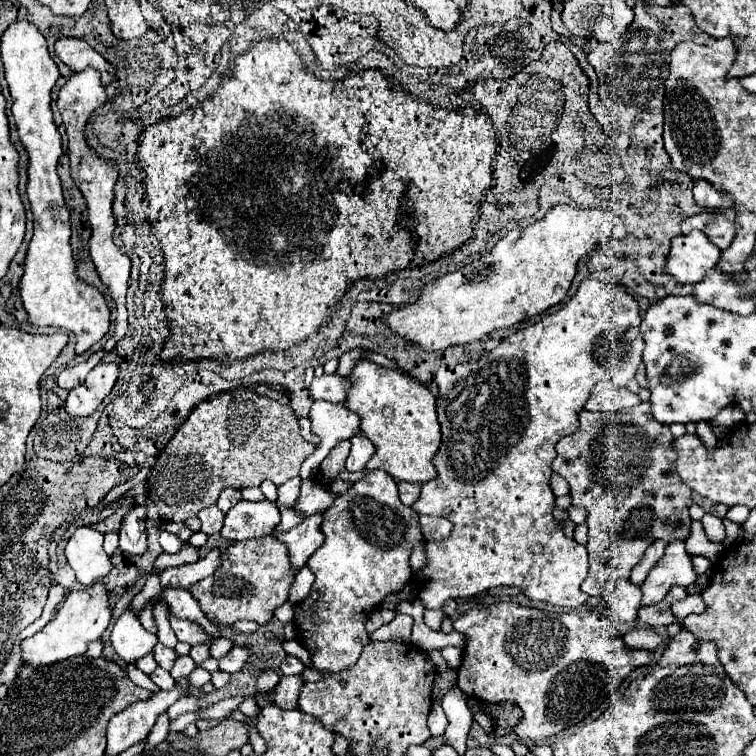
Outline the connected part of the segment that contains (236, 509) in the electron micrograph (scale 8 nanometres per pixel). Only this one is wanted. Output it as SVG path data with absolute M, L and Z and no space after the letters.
M268 499L260 503L240 501L226 513L220 535L228 541L260 539L272 535L278 523L280 523L280 511L276 503Z

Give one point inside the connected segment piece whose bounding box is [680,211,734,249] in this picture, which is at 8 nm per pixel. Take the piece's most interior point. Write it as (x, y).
(720, 232)

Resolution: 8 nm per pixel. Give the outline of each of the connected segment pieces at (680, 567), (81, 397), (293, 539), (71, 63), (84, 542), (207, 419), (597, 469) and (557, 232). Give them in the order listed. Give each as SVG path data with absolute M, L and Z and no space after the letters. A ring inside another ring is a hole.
M668 543L662 559L652 567L646 581L640 585L642 589L642 607L660 603L670 587L680 585L688 587L696 581L696 571L692 571L692 557L688 555L684 543Z
M100 363L96 365L86 381L72 389L66 399L66 413L74 417L90 417L104 397L112 391L118 379L118 365L116 363Z
M316 513L304 519L300 525L292 527L290 531L274 535L280 543L288 547L288 557L290 557L294 573L298 573L306 565L310 555L324 541L324 533L320 531L320 519L322 519L322 513Z
M70 37L58 39L56 57L74 73L84 71L86 67L98 69L102 73L102 85L108 85L116 75L116 69L82 39L70 39Z
M78 527L66 543L66 559L74 569L76 579L86 587L96 583L100 577L108 575L112 569L110 557L102 549L104 535L90 527Z
M236 389L228 393L214 395L202 401L188 417L188 421L178 429L174 439L166 445L158 463L152 467L148 479L148 497L158 507L158 515L164 521L174 521L186 525L192 533L200 529L196 523L196 515L200 509L216 505L218 495L226 487L246 489L260 487L262 481L272 481L274 485L282 485L284 481L296 477L300 473L300 465L308 455L314 453L314 445L306 443L298 433L298 417L288 405L282 405L274 399L262 397L250 389Z
M646 401L646 403L630 407L628 411L618 411L618 413L590 413L590 411L582 411L580 413L580 427L578 427L578 431L568 435L568 437L562 437L560 443L556 445L556 453L558 455L556 455L556 459L552 463L552 469L554 469L554 473L562 475L568 481L572 503L578 505L578 507L584 507L588 511L588 519L586 519L586 523L588 523L588 543L586 543L586 549L588 549L590 569L588 569L586 579L582 581L582 591L584 593L600 597L602 591L604 591L604 583L608 583L612 579L620 579L620 577L630 577L630 571L640 563L644 551L654 541L658 541L658 539L662 539L662 541L686 541L690 537L690 523L692 523L692 519L688 515L688 507L692 505L692 491L682 483L682 479L676 473L676 451L672 447L672 441L674 441L674 435L670 433L670 427L664 425L664 423L658 423L652 417L650 403Z
M554 207L538 223L510 231L480 259L416 289L418 299L384 315L382 323L424 351L444 351L452 345L480 341L496 329L532 319L560 303L570 289L578 261L602 237L610 237L616 225L622 225L622 219L612 211ZM572 217L576 217L576 233L572 233Z

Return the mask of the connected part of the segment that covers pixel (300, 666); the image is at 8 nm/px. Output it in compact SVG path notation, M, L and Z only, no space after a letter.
M286 657L286 659L280 663L280 671L282 671L284 675L300 675L304 669L306 669L304 663L302 663L300 659L296 659L296 657Z

